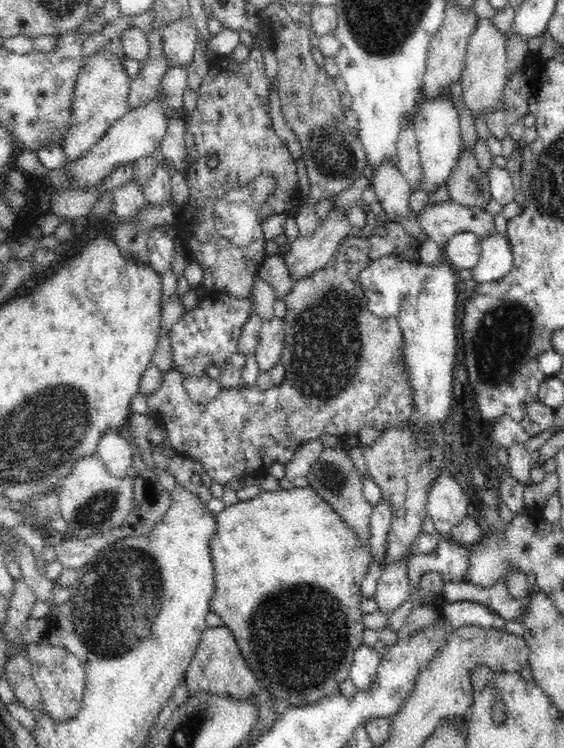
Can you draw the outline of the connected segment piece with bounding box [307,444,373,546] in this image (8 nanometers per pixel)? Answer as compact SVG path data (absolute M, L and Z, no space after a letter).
M341 444L334 448L326 448L308 472L307 480L309 486L332 507L334 512L340 515L348 528L354 530L357 540L367 546L370 540L370 518L373 507L362 495L363 485L360 474L356 471L347 451L348 449Z

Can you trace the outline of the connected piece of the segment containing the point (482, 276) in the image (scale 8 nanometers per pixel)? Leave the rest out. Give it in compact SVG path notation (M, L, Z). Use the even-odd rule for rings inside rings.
M499 231L484 236L480 241L481 255L478 264L471 269L477 283L500 280L512 270L514 264L512 245Z

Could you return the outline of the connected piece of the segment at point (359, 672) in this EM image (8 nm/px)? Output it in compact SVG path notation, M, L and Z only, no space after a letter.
M362 643L356 648L349 670L349 678L356 686L356 690L367 689L372 684L381 660L381 651L376 647Z

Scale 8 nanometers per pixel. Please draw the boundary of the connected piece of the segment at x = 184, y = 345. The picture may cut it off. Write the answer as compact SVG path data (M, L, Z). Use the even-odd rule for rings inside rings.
M214 290L210 305L203 305L201 310L188 309L186 314L172 326L169 334L173 360L168 366L178 369L184 379L190 376L204 376L205 369L210 366L222 366L234 353L237 353L238 340L244 324L247 324L250 314L254 312L253 299L252 294L236 298L229 292Z

